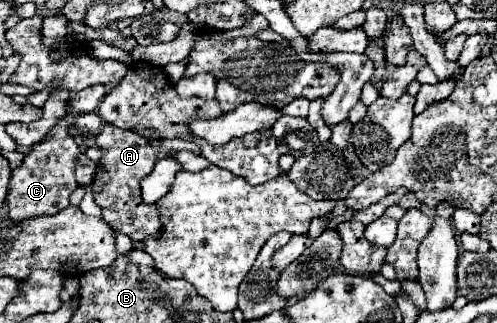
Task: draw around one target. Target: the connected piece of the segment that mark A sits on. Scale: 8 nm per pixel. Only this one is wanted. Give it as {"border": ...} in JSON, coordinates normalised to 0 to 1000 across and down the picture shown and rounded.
{"border":[[[213,387],[205,412],[193,418],[193,449],[205,461],[205,492],[189,542],[185,591],[197,641],[205,647],[205,678],[237,721],[258,728],[266,746],[290,746],[298,728],[318,734],[326,690],[318,678],[314,635],[290,635],[282,610],[282,560],[302,536],[314,505],[314,467],[302,437],[270,406],[245,406],[229,387]]]}

